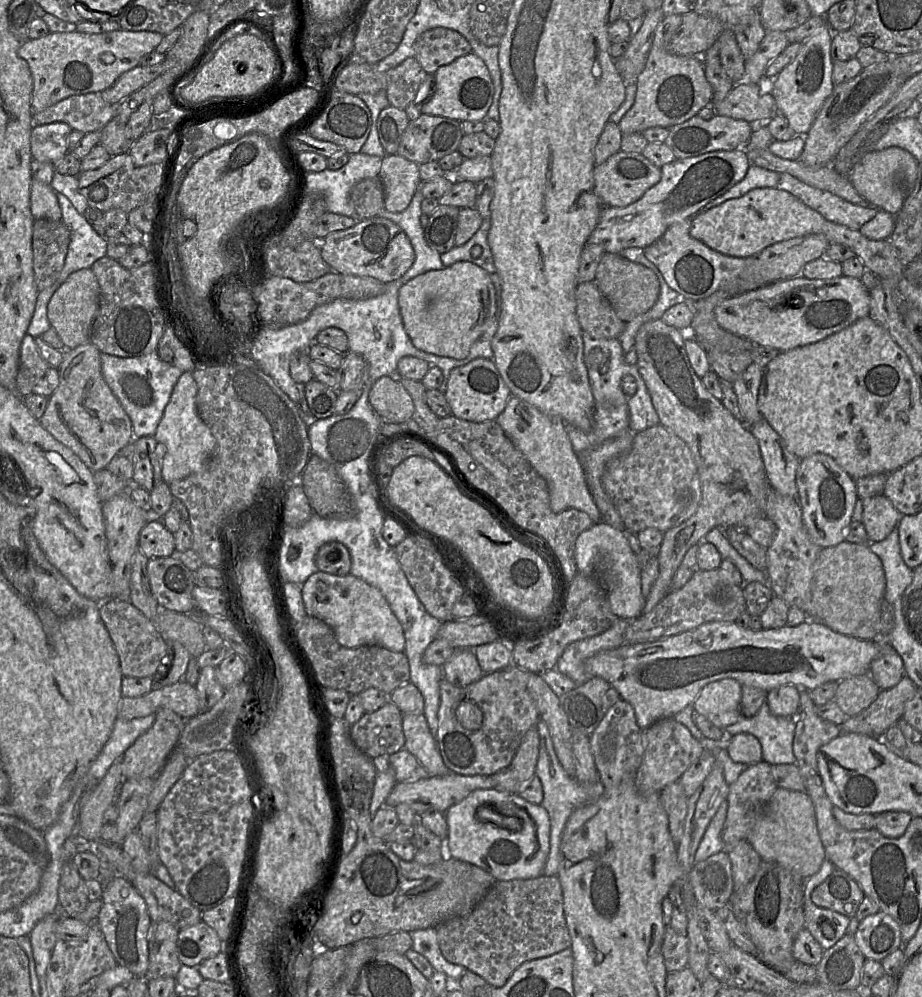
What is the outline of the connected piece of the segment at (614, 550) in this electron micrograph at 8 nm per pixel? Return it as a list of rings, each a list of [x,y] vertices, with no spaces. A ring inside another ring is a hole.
[[[603,521],[595,522],[578,536],[575,561],[579,573],[593,575],[605,587],[615,615],[625,620],[642,615],[646,596],[642,594],[639,561],[624,529],[616,529]]]

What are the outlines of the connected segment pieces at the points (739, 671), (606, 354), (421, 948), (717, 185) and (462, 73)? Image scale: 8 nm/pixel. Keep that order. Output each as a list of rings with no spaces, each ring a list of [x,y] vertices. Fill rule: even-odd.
[[[818,620],[759,631],[741,628],[735,622],[714,621],[655,642],[624,645],[601,652],[587,661],[587,672],[614,686],[621,698],[633,706],[638,725],[647,729],[659,720],[673,718],[685,707],[692,706],[701,690],[711,682],[732,678],[741,686],[752,686],[765,692],[782,685],[796,686],[799,691],[810,691],[827,682],[840,682],[869,673],[870,664],[880,653],[882,645],[879,640],[860,640],[843,635]]]
[[[583,331],[582,337],[584,362],[595,401],[593,426],[590,430],[583,431],[565,424],[567,435],[581,463],[582,456],[587,456],[587,450],[593,450],[596,445],[607,439],[617,437],[621,432],[627,430],[639,432],[660,424],[646,384],[637,366],[626,363],[625,353],[619,340],[594,338],[585,331]],[[626,375],[632,375],[637,383],[637,391],[631,397],[627,397],[622,391],[622,379]]]
[[[436,927],[409,932],[412,938],[412,949],[425,957],[433,969],[444,973],[450,981],[457,981],[468,970],[464,966],[447,961],[439,948]]]
[[[745,148],[713,151],[666,164],[661,167],[660,181],[639,200],[625,207],[603,207],[587,243],[601,245],[606,253],[620,253],[626,248],[645,249],[662,237],[669,227],[697,216],[703,206],[740,182],[750,165]]]
[[[468,53],[443,65],[434,73],[435,92],[422,107],[422,113],[442,116],[462,121],[485,122],[486,113],[492,103],[493,84],[490,73],[484,62],[474,53]]]

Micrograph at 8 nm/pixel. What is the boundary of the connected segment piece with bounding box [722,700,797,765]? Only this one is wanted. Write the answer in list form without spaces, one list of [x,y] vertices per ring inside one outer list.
[[[766,700],[754,716],[741,716],[736,723],[722,730],[725,736],[739,733],[754,735],[761,744],[763,761],[769,764],[796,764],[793,752],[795,726],[796,715],[776,716]]]

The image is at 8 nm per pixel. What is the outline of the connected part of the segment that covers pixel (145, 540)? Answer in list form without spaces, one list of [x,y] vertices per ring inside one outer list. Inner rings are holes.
[[[150,519],[139,534],[138,548],[148,559],[168,557],[175,551],[174,535],[160,520]]]

